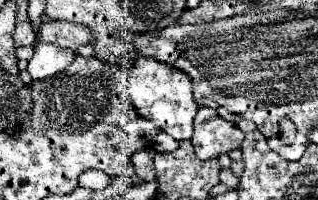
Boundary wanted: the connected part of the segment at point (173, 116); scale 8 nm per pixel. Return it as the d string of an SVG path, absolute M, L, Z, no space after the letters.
M137 57L135 67L131 71L131 77L129 77L127 91L129 91L129 95L137 107L137 113L143 119L153 121L161 131L169 133L177 141L191 139L197 103L191 95L191 79L183 71L177 71L169 65L155 61L155 59Z

